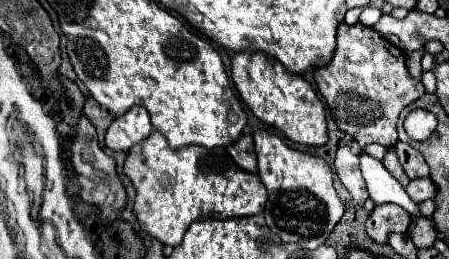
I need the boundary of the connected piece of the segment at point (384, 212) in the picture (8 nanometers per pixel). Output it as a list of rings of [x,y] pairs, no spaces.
[[[393,203],[375,205],[367,219],[367,235],[377,243],[387,243],[389,233],[405,233],[409,227],[409,213]]]

